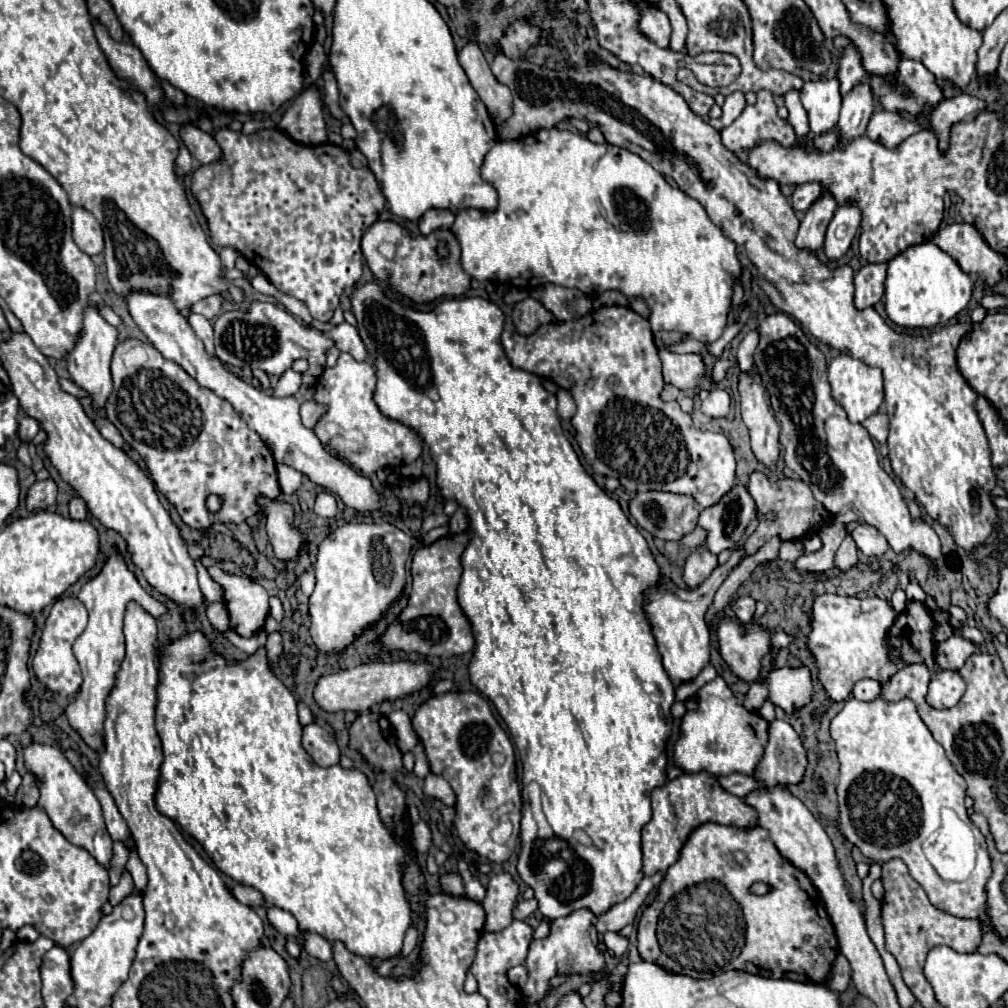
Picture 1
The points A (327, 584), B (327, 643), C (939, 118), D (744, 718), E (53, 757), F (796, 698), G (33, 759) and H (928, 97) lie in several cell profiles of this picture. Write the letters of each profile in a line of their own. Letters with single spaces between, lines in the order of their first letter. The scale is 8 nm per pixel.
A B
C
D
E G
F
H

